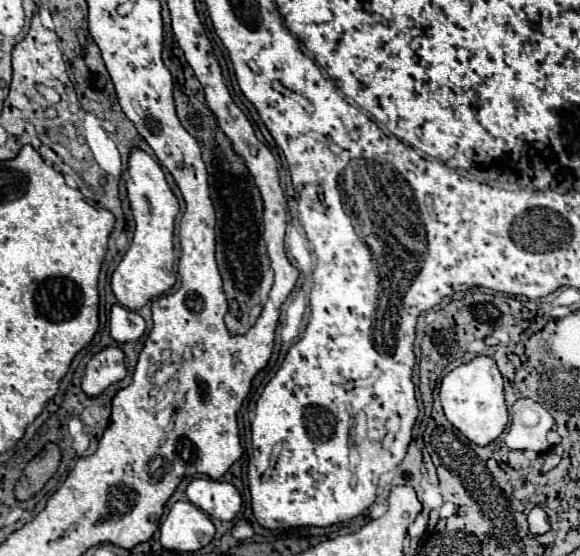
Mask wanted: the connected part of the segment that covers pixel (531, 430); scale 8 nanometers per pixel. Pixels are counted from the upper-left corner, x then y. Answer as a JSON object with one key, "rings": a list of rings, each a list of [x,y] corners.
{"rings":[[[519,399],[513,405],[511,427],[505,435],[509,449],[533,449],[545,451],[549,447],[547,433],[553,429],[555,421],[547,409],[543,409],[533,399]]]}

